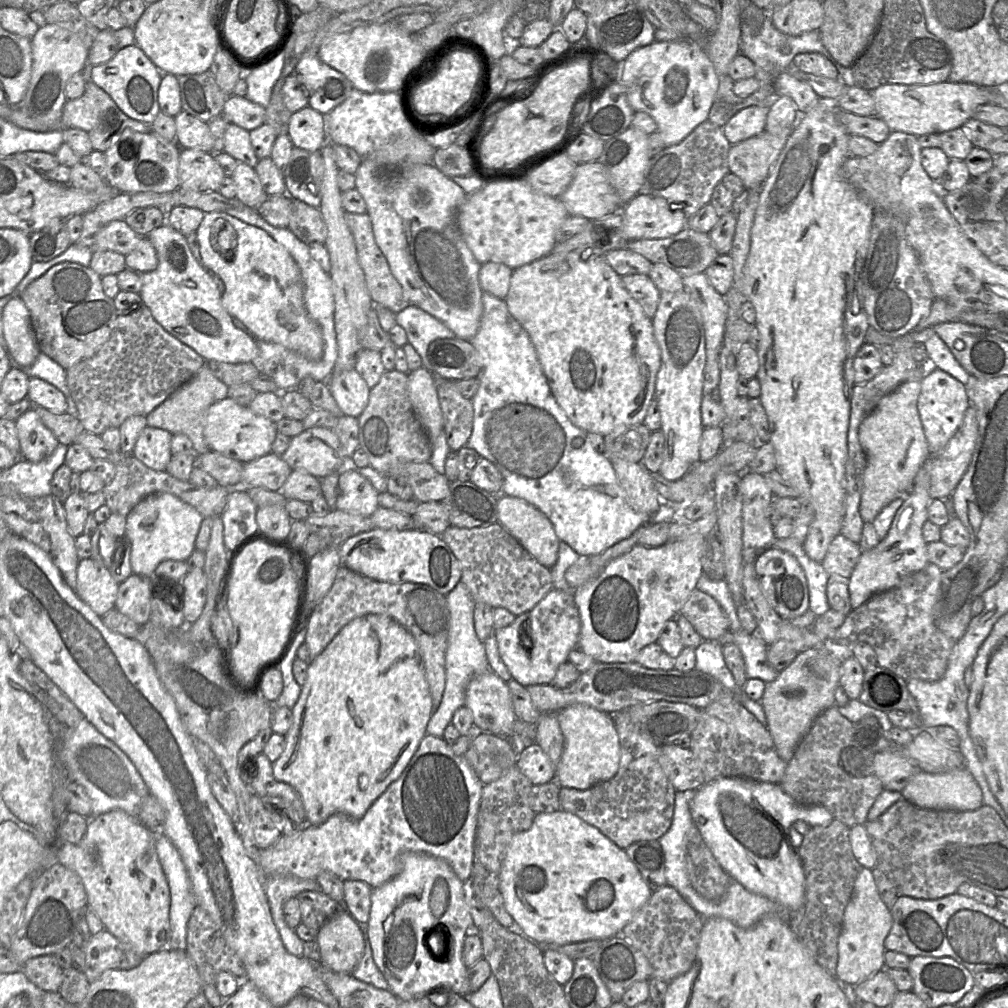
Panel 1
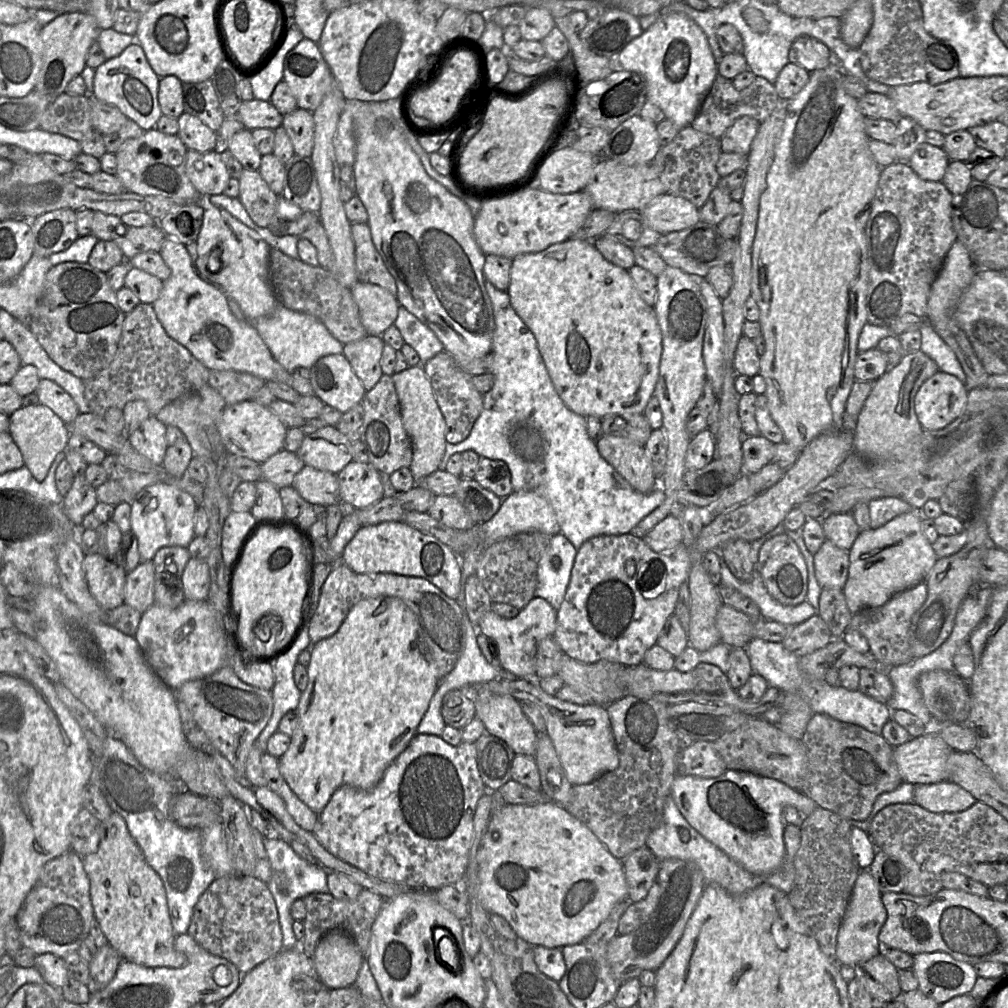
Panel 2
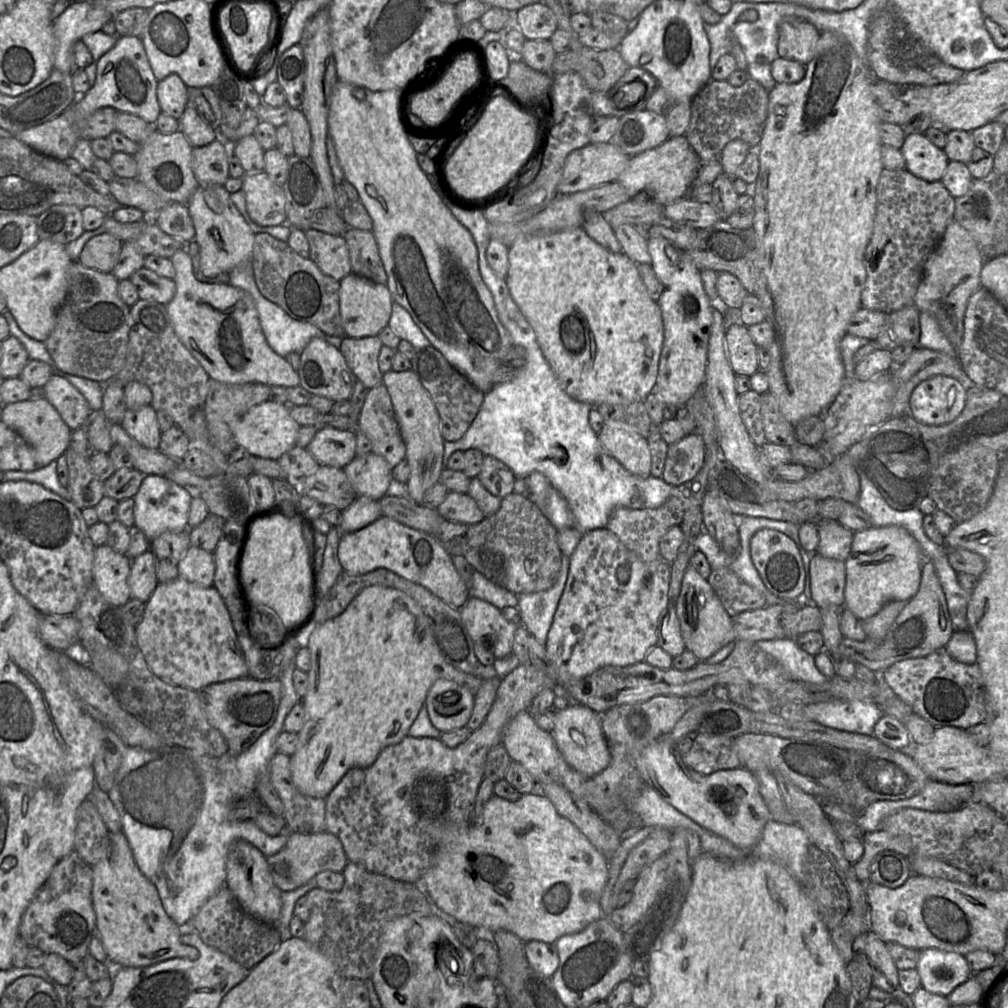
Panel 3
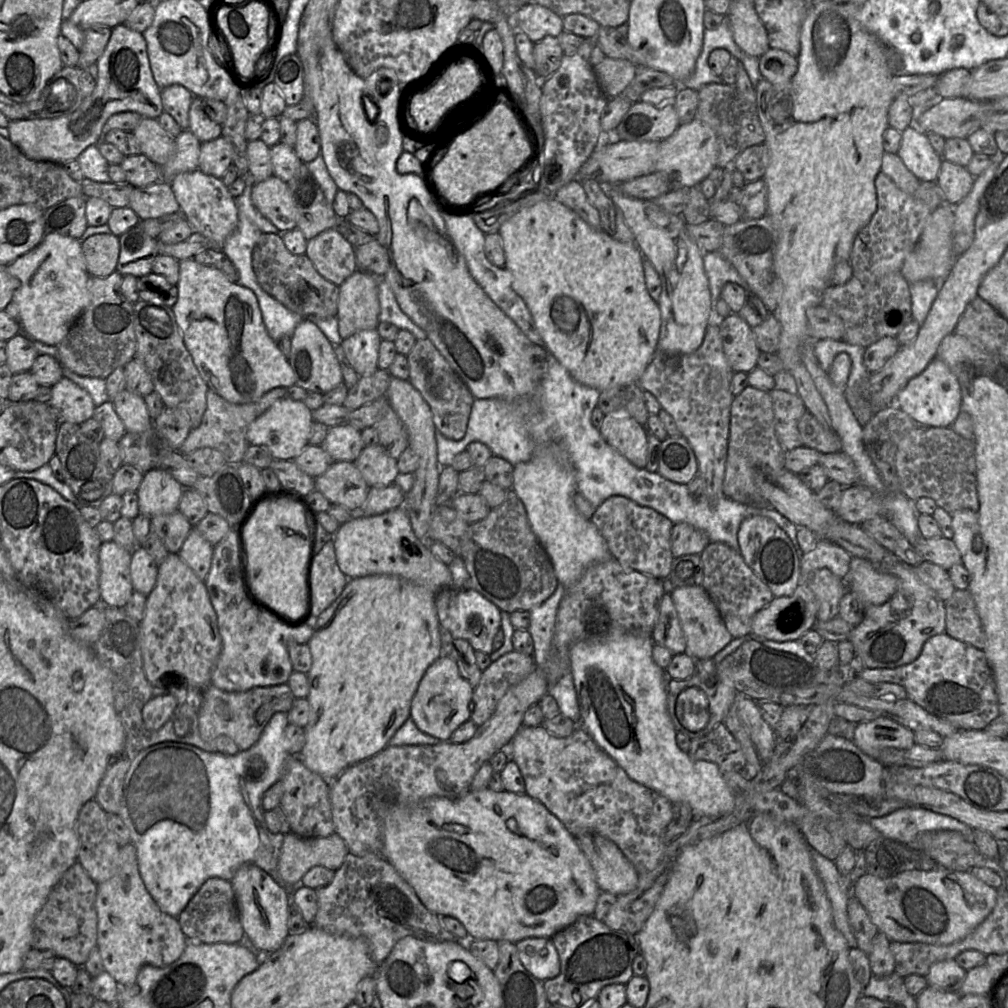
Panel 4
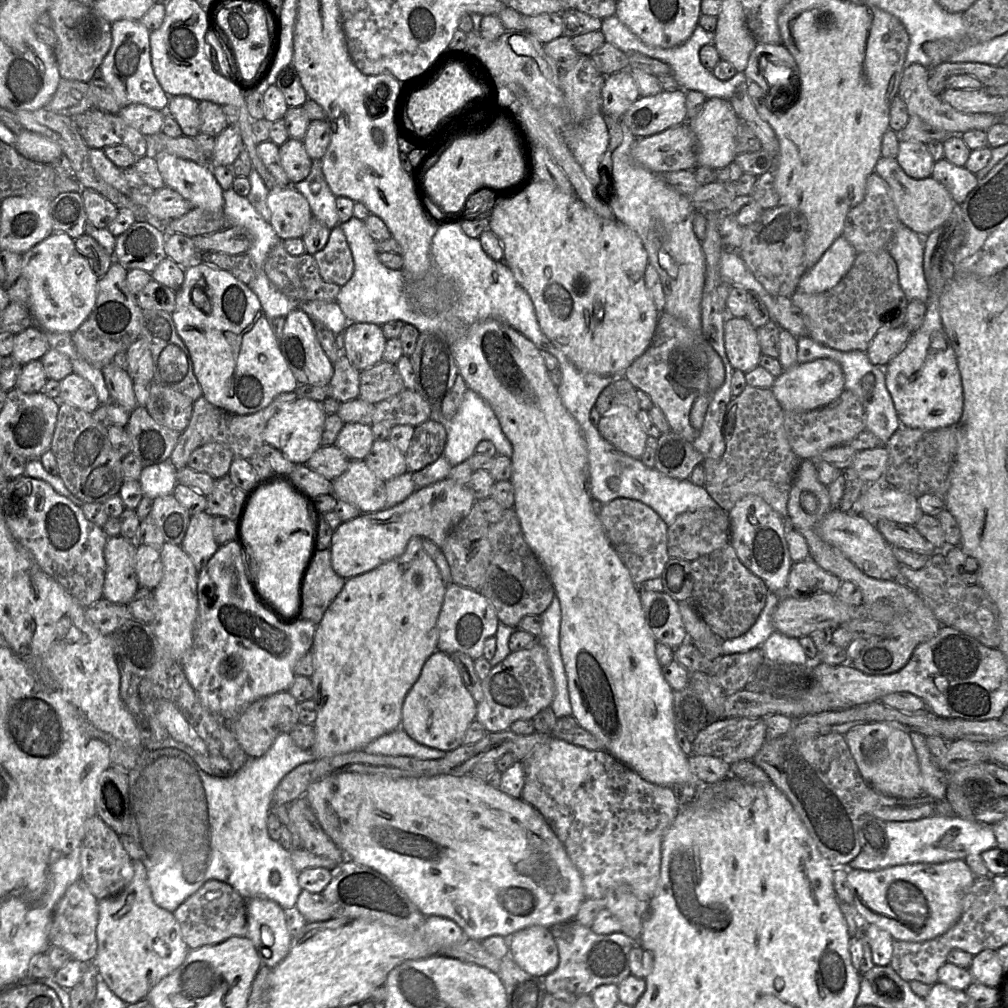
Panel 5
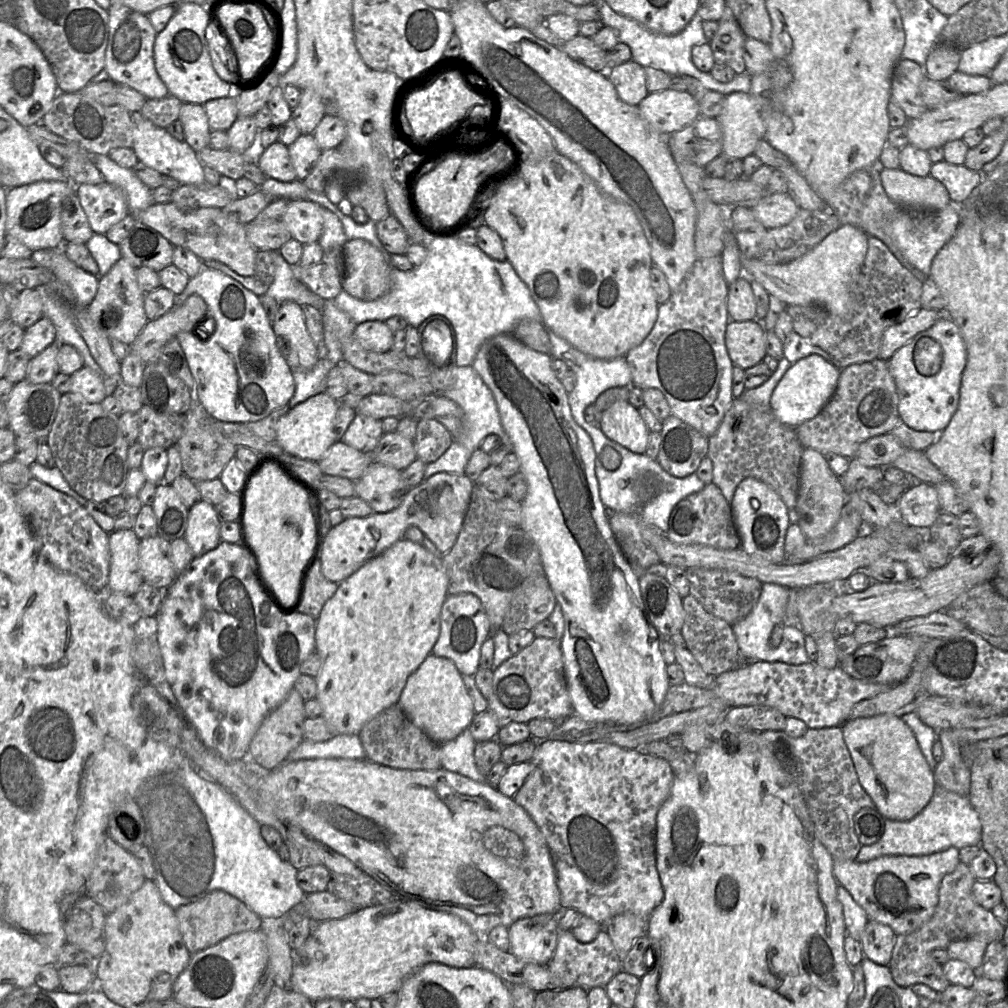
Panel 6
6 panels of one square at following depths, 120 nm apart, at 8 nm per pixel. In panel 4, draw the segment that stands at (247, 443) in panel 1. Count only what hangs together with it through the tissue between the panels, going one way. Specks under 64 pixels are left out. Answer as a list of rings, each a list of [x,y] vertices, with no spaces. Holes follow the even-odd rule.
[[[290,398],[275,401],[248,427],[246,438],[250,445],[265,447],[273,459],[293,460],[309,444],[312,411],[303,403]]]

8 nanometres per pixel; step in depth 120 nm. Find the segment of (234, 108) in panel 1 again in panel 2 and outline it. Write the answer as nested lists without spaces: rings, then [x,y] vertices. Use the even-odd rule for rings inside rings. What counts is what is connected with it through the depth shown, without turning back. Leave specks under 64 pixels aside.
[[[253,99],[242,101],[237,112],[237,118],[250,131],[257,128],[275,130],[282,126],[284,116],[270,101]]]

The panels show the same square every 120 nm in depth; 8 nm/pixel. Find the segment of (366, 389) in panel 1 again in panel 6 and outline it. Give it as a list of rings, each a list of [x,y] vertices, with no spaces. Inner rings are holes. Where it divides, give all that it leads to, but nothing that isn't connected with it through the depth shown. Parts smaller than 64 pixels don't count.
[[[292,301],[279,304],[271,326],[276,346],[291,371],[307,371],[317,363],[317,349],[307,331],[299,304]]]

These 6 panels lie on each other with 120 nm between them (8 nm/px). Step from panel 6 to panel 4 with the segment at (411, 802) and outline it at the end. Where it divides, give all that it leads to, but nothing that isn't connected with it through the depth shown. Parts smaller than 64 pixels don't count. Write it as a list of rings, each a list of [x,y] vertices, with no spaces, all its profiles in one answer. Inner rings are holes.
[[[489,787],[483,790],[470,790],[459,799],[432,797],[416,804],[405,804],[395,799],[383,799],[377,803],[377,814],[382,825],[382,849],[380,855],[415,890],[424,906],[438,916],[451,916],[458,919],[469,934],[470,939],[508,940],[513,943],[528,937],[552,938],[557,932],[572,924],[582,915],[592,915],[599,889],[591,864],[581,850],[577,839],[566,829],[564,824],[551,813],[540,801],[527,793],[518,794],[509,791],[496,792]]]

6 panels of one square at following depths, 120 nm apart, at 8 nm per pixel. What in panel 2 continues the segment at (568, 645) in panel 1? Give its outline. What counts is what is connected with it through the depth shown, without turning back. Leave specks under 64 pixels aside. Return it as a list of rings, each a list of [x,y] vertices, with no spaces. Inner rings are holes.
[[[534,597],[514,618],[502,618],[493,610],[488,611],[480,619],[477,630],[490,638],[490,649],[498,657],[504,669],[518,678],[533,679],[538,642],[553,637],[557,615],[558,611],[548,601]]]

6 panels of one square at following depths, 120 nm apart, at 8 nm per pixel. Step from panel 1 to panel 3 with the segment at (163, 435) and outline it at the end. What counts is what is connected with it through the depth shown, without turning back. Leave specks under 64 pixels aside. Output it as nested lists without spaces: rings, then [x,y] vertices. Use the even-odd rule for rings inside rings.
[[[151,405],[135,410],[127,409],[120,425],[130,437],[143,447],[159,449],[161,432],[156,411]]]

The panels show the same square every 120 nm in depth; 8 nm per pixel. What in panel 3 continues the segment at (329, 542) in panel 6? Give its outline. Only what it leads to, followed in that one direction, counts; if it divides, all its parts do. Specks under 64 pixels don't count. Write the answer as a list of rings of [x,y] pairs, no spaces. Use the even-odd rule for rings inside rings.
[[[380,516],[354,532],[341,533],[337,557],[342,569],[350,575],[361,575],[385,568],[424,586],[454,608],[460,609],[470,597],[469,584],[461,578],[450,554],[433,535],[410,528],[386,516]]]

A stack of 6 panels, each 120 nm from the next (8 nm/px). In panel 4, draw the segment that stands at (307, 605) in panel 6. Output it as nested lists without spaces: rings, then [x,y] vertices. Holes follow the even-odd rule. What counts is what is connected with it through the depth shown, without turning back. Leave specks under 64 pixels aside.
[[[333,539],[317,553],[312,569],[312,612],[319,616],[340,595],[347,584],[347,576],[339,569]]]

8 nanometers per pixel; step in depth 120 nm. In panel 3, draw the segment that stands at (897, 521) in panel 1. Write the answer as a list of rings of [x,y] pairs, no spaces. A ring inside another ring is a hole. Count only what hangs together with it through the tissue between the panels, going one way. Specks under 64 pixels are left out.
[[[901,526],[871,527],[856,532],[845,561],[844,607],[863,620],[878,613],[891,601],[909,601],[919,590],[924,562],[919,543]]]

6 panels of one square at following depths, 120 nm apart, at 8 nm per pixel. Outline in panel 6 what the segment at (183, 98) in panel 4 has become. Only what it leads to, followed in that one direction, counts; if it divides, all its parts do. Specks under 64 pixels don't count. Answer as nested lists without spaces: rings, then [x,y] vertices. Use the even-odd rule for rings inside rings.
[[[183,103],[178,120],[184,130],[184,141],[195,151],[199,152],[210,147],[210,127],[203,105]]]

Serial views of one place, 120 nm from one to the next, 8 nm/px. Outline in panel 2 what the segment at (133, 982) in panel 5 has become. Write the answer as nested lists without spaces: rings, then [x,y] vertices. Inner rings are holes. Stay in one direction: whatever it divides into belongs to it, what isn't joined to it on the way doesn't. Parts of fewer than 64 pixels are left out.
[[[116,812],[100,822],[100,842],[96,852],[83,857],[83,864],[90,882],[90,898],[94,917],[111,945],[126,961],[146,967],[182,967],[187,957],[175,949],[176,934],[173,930],[166,891],[157,872],[147,863],[140,847],[131,836],[125,820]]]

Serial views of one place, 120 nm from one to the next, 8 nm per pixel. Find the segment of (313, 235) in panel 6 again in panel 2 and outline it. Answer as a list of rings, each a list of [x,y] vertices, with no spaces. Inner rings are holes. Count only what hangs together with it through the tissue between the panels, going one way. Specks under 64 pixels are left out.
[[[243,169],[238,180],[238,198],[250,218],[258,226],[268,227],[280,195],[269,188],[258,170]]]

